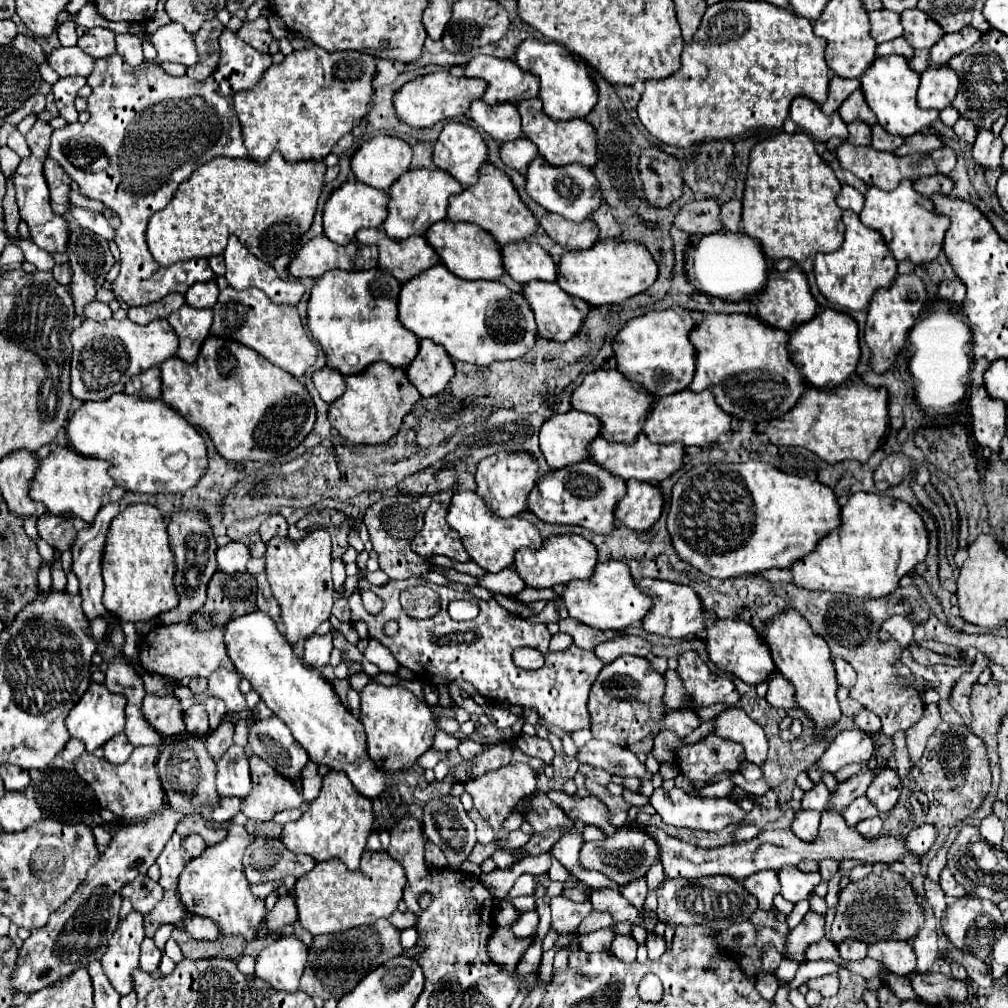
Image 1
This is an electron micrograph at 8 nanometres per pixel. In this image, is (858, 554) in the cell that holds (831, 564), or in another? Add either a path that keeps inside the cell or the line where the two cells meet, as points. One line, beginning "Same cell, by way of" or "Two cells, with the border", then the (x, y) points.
Same cell, by way of (837, 572)

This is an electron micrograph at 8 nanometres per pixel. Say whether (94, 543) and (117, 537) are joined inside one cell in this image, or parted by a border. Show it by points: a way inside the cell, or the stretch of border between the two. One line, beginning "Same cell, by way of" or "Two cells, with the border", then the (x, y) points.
Two cells, with the border (111, 614), (103, 604), (102, 561), (104, 545), (107, 545), (107, 534), (110, 530), (112, 519), (117, 517), (121, 510)

